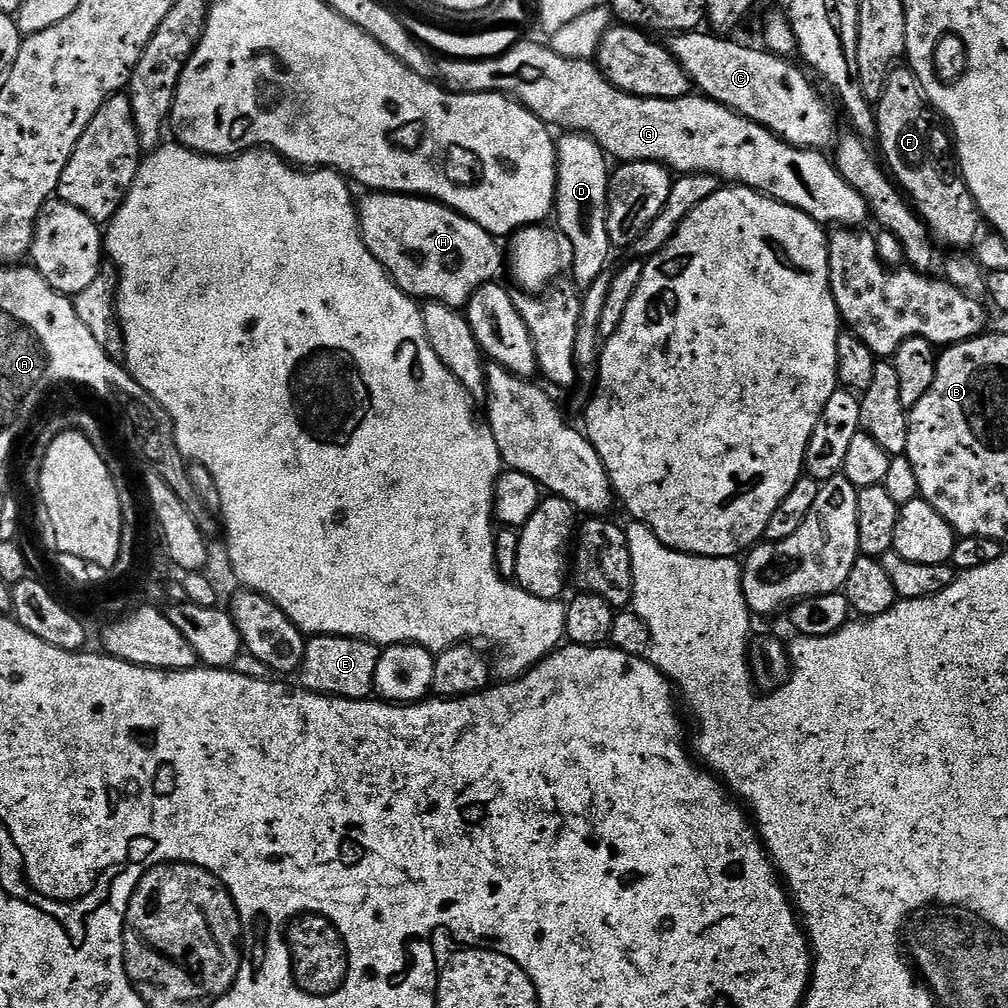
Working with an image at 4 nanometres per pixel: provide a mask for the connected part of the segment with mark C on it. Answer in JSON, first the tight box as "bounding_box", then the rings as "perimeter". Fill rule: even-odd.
{"bounding_box":[666,30,833,150],"perimeter":[[[708,30],[695,32],[678,32],[669,35],[666,40],[668,53],[682,66],[689,81],[696,84],[701,93],[709,100],[717,100],[722,106],[734,110],[740,116],[758,122],[768,128],[776,136],[781,136],[788,144],[796,148],[814,148],[828,150],[833,147],[832,116],[824,105],[822,97],[816,93],[814,85],[808,81],[809,73],[803,67],[795,68],[791,59],[777,56],[775,52],[760,48],[747,48],[744,44],[735,44],[732,38],[725,38],[720,34],[713,34]]]}

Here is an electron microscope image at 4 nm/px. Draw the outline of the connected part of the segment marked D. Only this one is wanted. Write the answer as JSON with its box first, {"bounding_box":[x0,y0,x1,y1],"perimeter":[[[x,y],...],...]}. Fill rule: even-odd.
{"bounding_box":[554,131,614,289],"perimeter":[[[569,131],[556,140],[556,207],[554,209],[555,227],[559,235],[566,241],[566,248],[572,251],[572,273],[570,279],[577,289],[589,288],[609,267],[608,259],[614,253],[614,246],[610,242],[610,230],[608,229],[608,182],[610,179],[609,157],[603,148],[598,146],[588,136]]]}

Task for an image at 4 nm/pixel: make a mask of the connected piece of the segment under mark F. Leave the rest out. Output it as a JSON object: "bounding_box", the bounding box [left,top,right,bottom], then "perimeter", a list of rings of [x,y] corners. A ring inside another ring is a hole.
{"bounding_box":[874,68,982,250],"perimeter":[[[893,68],[874,111],[876,136],[884,151],[883,163],[893,181],[910,201],[916,215],[924,221],[933,241],[940,246],[945,244],[949,250],[971,249],[982,236],[980,208],[970,194],[963,176],[954,170],[953,157],[936,153],[936,148],[944,148],[947,144],[949,147],[950,136],[943,127],[935,128],[931,124],[933,109],[911,68]]]}

